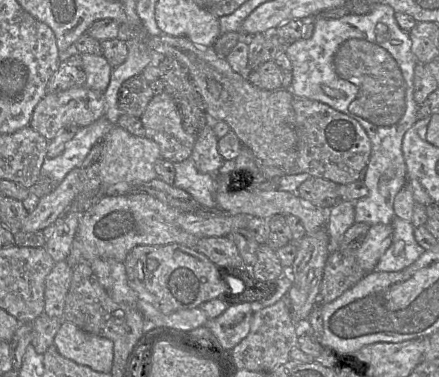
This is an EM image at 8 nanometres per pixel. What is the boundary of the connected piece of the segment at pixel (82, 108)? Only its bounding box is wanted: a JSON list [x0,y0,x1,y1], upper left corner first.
[30,85,104,141]

